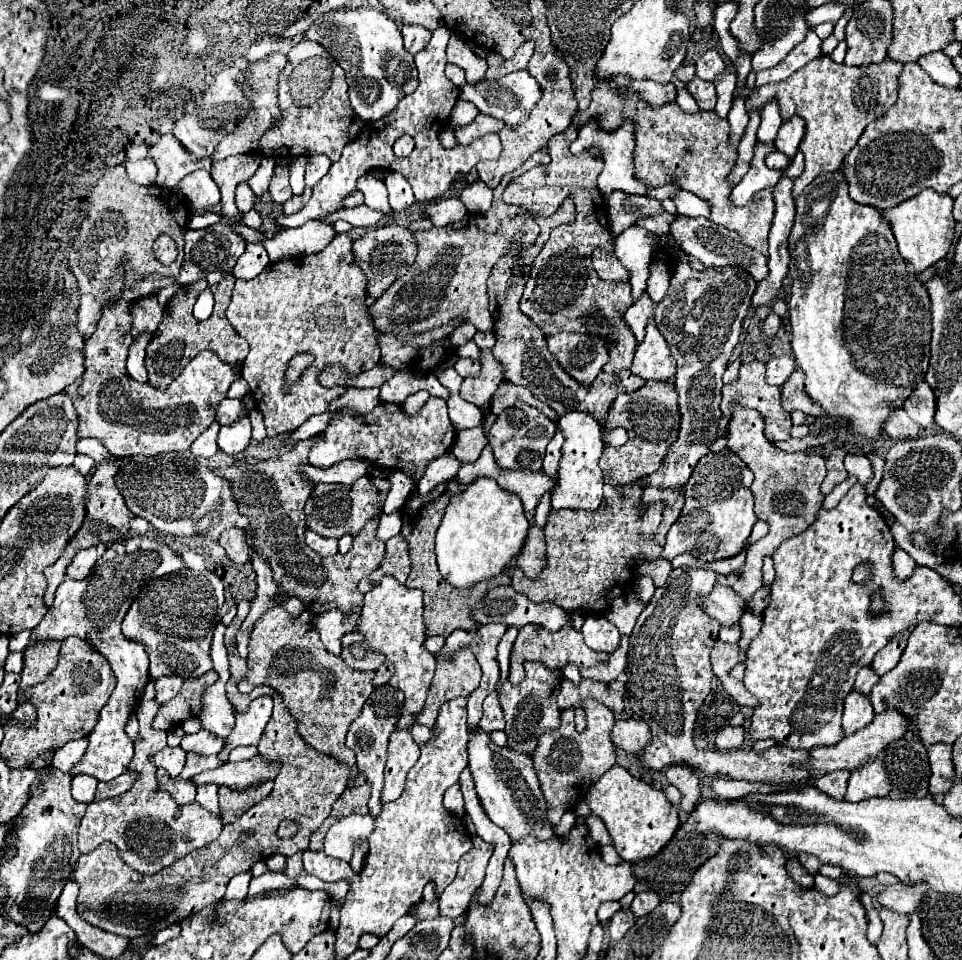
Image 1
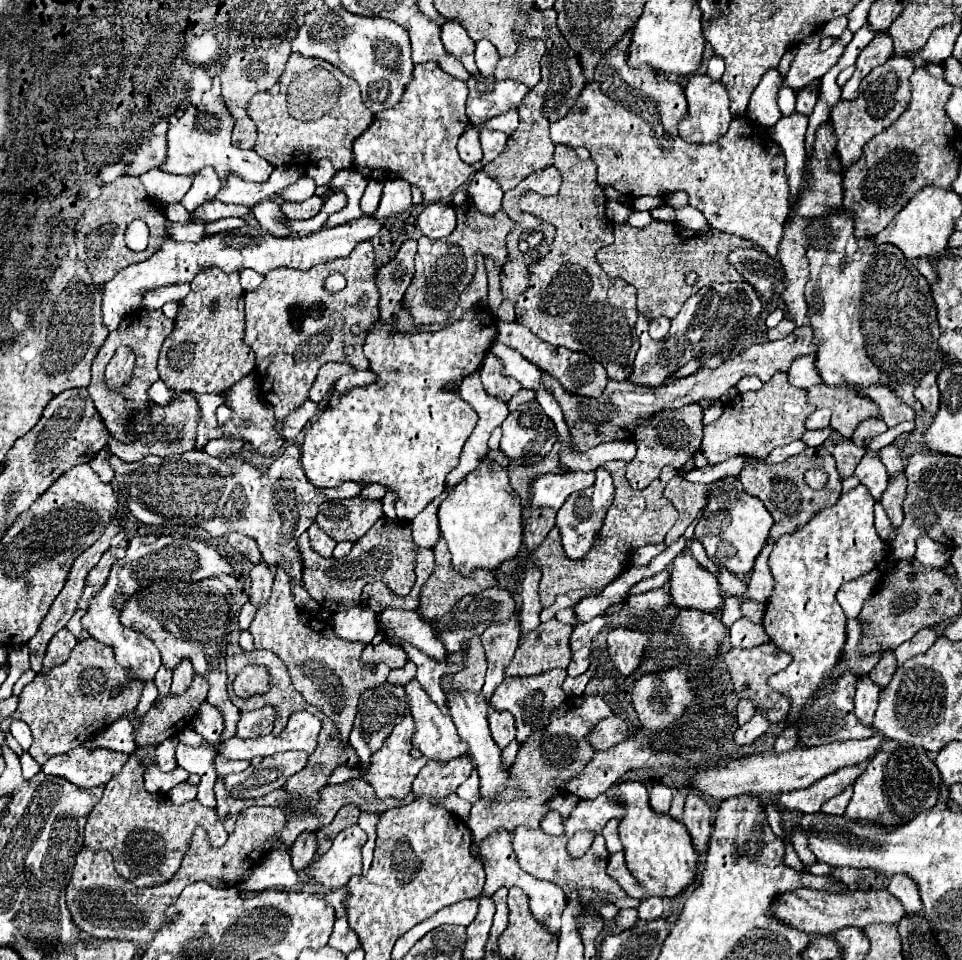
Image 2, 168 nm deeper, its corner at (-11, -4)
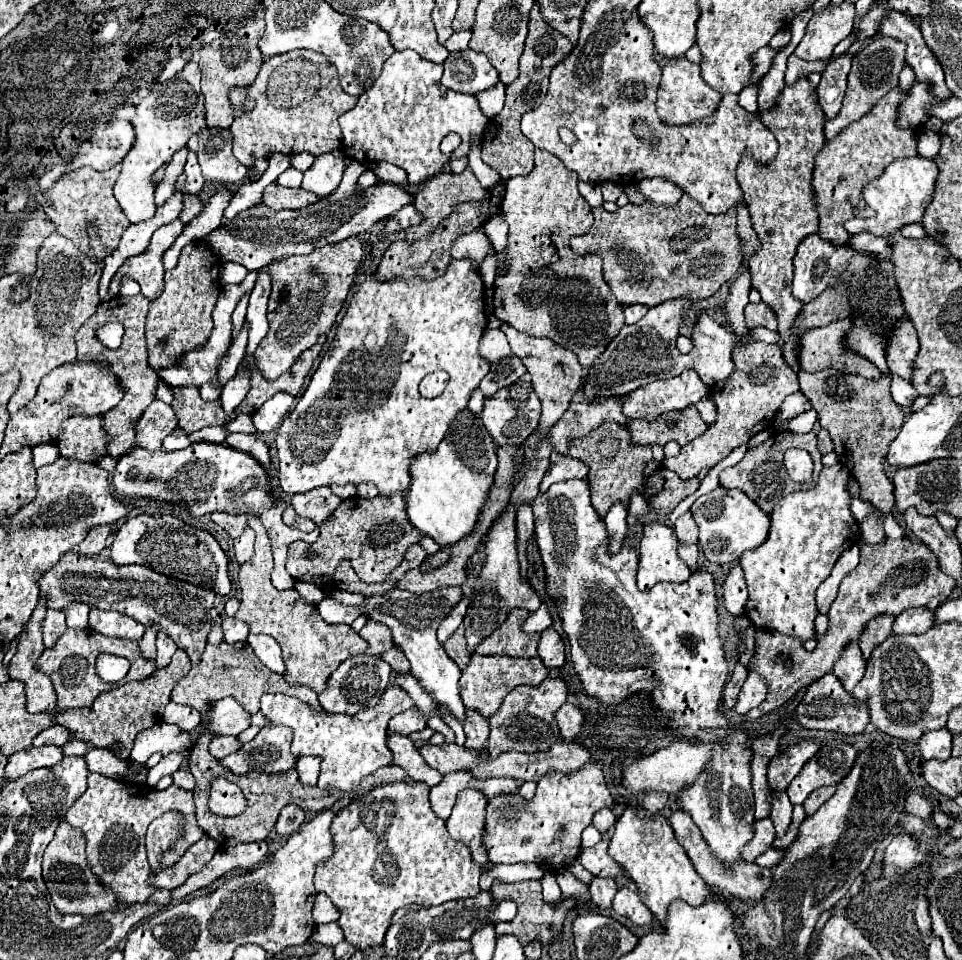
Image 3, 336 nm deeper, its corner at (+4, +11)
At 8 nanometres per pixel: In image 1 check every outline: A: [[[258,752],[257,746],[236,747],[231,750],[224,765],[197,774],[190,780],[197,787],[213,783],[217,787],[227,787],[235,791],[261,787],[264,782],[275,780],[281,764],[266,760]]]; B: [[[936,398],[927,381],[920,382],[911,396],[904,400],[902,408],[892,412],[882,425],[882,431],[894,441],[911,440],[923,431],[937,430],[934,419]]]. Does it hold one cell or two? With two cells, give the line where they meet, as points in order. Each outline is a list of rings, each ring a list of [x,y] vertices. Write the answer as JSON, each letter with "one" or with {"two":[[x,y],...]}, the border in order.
{"A":{"two":[[258,754],[242,761],[227,761]]},"B":{"two":[[902,407],[912,419],[923,430]]}}

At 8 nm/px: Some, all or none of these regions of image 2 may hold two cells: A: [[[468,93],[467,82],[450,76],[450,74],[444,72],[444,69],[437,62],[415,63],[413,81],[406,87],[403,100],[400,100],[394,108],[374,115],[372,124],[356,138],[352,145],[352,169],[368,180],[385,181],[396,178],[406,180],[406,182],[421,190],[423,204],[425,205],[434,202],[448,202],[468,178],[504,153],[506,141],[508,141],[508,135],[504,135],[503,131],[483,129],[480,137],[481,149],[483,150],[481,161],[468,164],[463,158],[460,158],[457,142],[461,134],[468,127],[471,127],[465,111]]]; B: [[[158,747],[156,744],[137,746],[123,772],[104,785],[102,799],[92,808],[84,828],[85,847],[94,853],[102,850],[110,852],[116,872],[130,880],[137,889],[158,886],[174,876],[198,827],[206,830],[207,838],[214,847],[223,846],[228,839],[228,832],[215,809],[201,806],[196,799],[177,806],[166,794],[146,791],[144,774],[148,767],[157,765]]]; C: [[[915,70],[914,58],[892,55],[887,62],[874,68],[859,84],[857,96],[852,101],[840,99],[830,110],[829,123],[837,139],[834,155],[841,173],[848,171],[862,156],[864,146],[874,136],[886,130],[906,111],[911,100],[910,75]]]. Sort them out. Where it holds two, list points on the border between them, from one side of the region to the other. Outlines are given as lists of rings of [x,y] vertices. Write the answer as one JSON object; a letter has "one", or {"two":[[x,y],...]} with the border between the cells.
{"A":"one","B":"one","C":"one"}

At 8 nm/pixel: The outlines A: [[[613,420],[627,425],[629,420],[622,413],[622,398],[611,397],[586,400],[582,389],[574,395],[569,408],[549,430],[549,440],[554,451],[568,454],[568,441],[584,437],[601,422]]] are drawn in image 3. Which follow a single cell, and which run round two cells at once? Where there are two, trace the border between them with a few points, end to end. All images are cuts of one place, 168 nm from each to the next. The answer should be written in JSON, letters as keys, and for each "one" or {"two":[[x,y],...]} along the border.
{"A":"one"}

